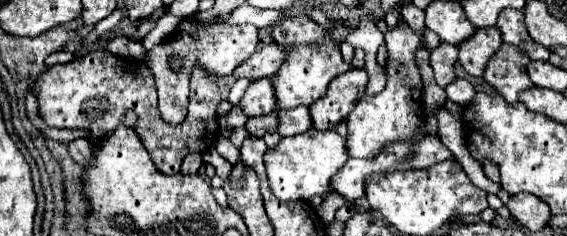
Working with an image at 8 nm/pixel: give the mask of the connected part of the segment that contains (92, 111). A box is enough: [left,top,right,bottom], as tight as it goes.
[38,50,221,174]

